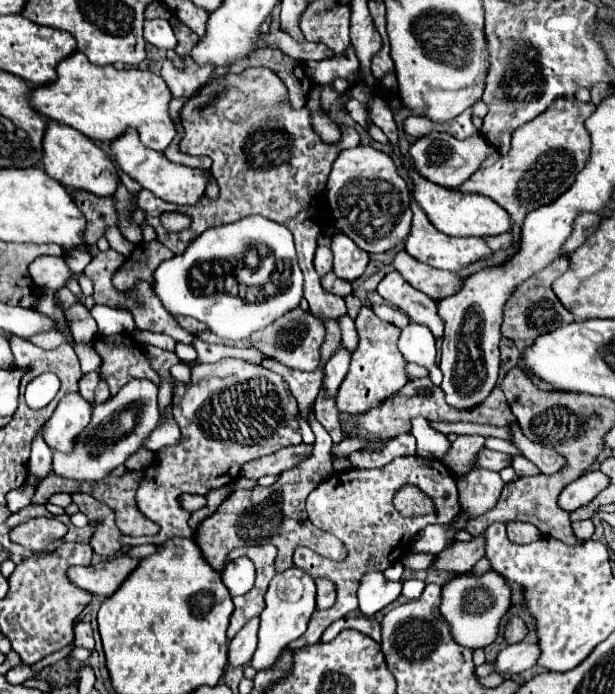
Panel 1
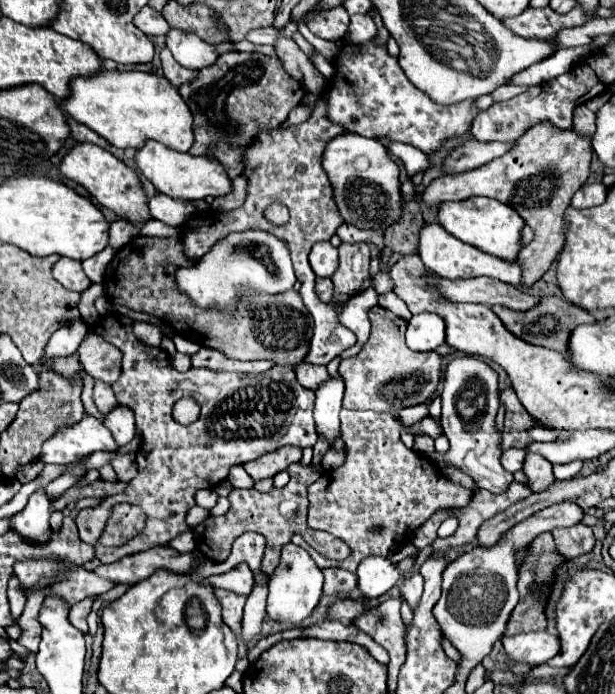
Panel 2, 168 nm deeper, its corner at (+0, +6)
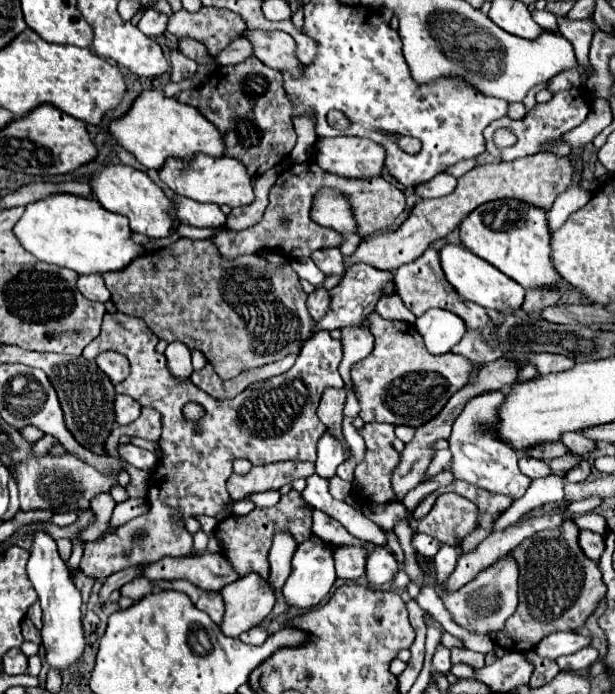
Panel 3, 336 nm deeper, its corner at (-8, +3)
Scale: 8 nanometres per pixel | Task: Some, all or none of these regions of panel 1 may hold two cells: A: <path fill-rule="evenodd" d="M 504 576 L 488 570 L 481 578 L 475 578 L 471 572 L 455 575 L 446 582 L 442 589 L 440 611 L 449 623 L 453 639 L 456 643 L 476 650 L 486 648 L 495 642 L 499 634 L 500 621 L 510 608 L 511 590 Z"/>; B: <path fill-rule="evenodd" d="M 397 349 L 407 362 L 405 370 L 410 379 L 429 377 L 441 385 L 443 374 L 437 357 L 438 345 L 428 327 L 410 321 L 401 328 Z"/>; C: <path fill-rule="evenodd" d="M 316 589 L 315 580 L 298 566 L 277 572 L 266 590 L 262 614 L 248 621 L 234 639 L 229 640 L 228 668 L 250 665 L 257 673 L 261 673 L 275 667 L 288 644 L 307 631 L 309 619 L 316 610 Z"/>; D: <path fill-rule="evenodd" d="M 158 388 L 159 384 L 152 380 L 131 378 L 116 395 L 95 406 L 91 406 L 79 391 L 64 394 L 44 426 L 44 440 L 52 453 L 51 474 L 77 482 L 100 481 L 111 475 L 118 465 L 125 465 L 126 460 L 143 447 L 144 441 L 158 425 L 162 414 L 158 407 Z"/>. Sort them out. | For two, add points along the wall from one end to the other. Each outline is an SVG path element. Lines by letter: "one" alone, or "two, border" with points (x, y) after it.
A: one
B: two, border (407, 362), (421, 364), (429, 372), (429, 376)
C: two, border (259, 616), (256, 646), (251, 654), (249, 664)
D: two, border (93, 406), (89, 421), (72, 440), (71, 448), (68, 451), (51, 448)

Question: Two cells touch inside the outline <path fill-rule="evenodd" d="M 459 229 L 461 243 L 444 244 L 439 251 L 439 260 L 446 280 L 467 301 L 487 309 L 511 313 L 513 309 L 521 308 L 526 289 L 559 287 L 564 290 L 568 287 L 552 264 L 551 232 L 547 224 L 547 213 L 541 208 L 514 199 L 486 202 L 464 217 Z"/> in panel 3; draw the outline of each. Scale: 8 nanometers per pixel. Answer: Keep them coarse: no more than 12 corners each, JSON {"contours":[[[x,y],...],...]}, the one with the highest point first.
{"contours":[[[514,199],[464,217],[465,248],[524,289],[568,287],[547,213]],[[444,244],[446,280],[469,302],[502,313],[526,289],[460,244]]]}

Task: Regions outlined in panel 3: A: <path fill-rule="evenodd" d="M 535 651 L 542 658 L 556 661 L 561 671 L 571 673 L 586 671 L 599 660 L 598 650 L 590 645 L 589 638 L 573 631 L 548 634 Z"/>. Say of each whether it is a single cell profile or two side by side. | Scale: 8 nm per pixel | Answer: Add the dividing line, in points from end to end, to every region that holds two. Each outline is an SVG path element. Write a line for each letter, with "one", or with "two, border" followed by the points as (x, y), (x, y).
A: two, border (589, 645), (573, 653), (560, 655), (554, 660)

